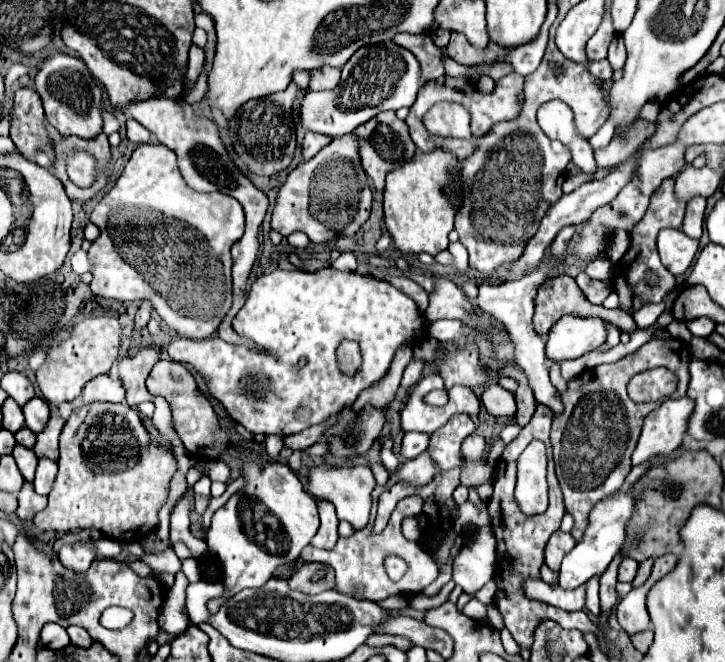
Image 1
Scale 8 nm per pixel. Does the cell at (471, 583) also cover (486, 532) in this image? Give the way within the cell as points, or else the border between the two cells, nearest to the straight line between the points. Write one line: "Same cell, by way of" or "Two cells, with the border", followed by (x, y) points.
Same cell, by way of (484, 558)

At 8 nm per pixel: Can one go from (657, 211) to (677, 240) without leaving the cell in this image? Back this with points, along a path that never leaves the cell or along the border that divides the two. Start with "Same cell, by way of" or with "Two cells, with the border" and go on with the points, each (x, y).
Two cells, with the border (676, 277), (662, 264), (657, 249), (657, 237), (660, 230), (668, 228), (681, 229)

